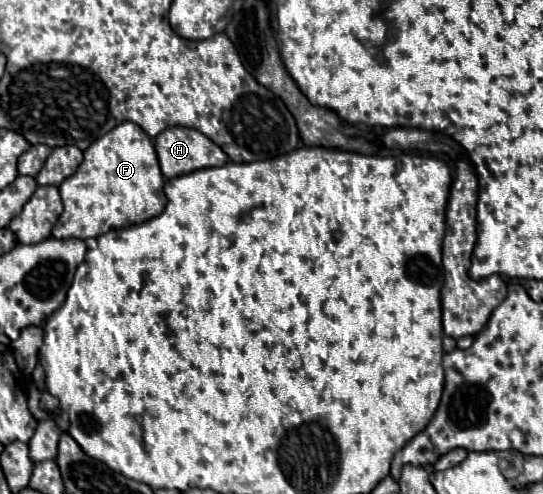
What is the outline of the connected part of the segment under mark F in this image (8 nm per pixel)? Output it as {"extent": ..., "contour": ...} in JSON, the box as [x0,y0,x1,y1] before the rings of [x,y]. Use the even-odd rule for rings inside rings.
{"extent":[52,122,166,238],"contour":[[[122,122],[120,126],[98,138],[84,152],[84,160],[78,166],[78,170],[60,184],[60,194],[64,202],[64,212],[52,228],[54,238],[96,238],[108,230],[142,224],[158,216],[166,206],[166,198],[162,200],[162,172],[150,136],[144,134],[144,130],[134,122]]]}

